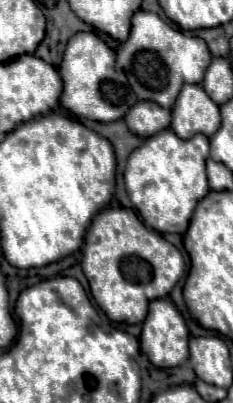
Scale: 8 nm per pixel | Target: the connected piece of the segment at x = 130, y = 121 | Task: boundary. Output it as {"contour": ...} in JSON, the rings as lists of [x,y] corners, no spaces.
{"contour":[[[140,100],[124,116],[130,132],[136,136],[152,136],[170,126],[170,110],[148,100]]]}

